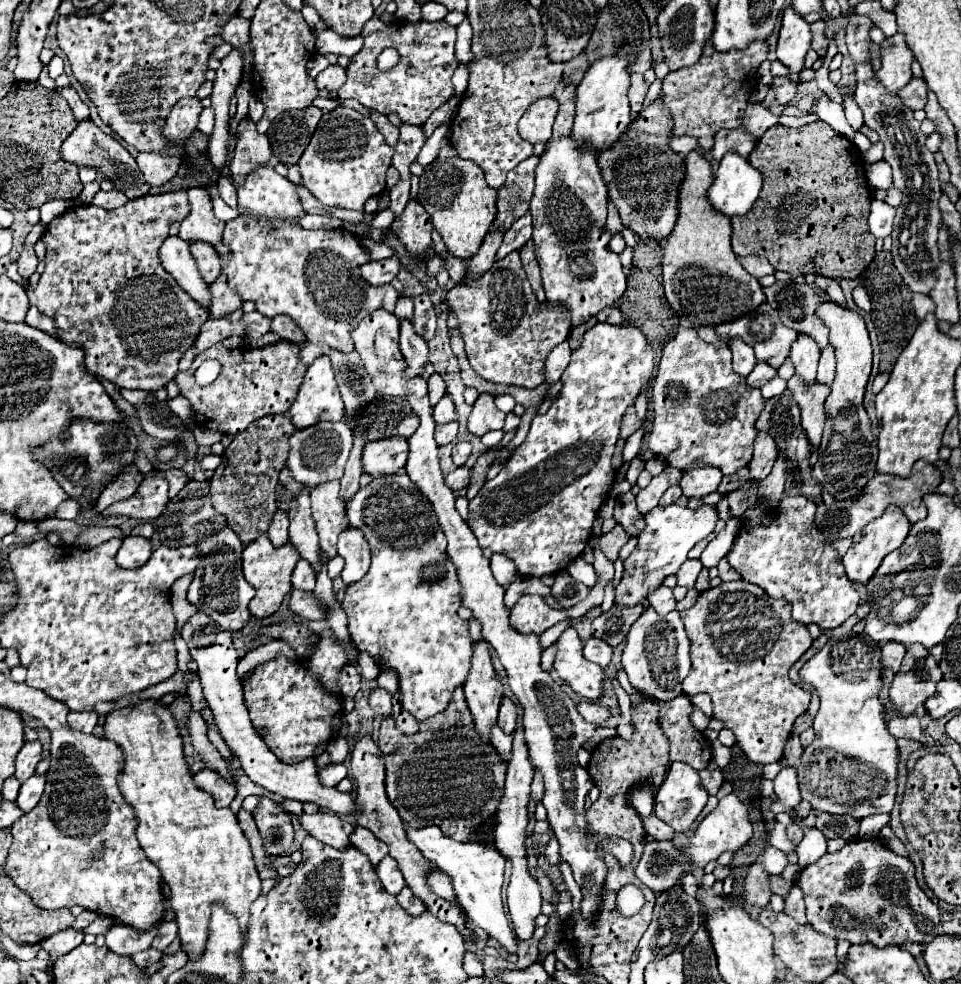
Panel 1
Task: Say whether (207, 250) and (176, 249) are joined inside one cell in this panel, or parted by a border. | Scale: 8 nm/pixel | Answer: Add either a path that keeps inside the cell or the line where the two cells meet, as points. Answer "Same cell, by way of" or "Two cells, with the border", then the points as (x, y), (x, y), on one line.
Two cells, with the border (190, 243), (190, 251), (193, 255), (193, 258), (195, 259), (199, 274), (203, 277), (203, 280), (205, 280), (205, 282), (207, 282), (208, 285)

